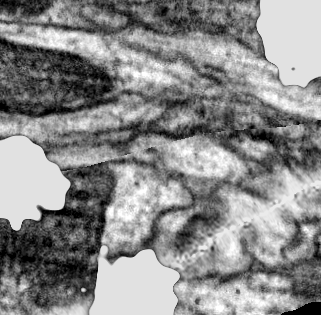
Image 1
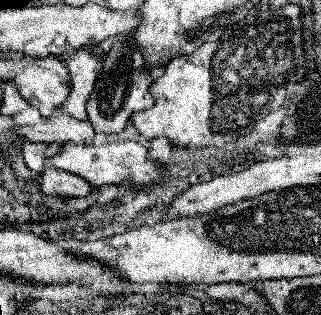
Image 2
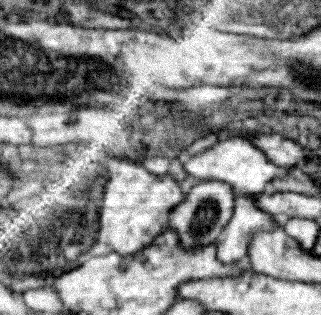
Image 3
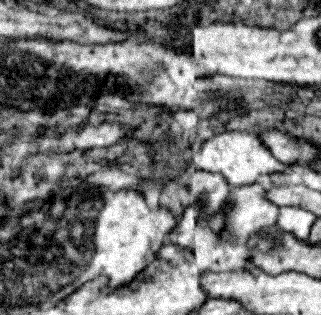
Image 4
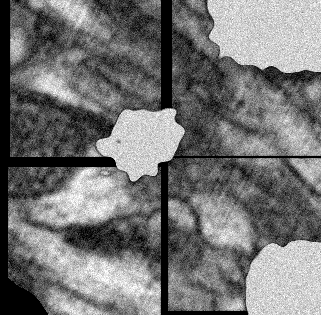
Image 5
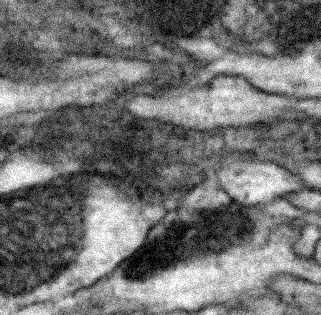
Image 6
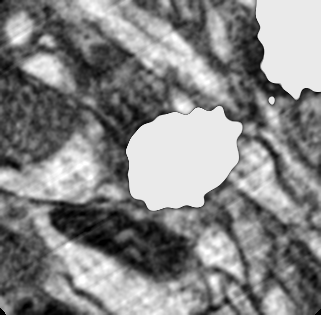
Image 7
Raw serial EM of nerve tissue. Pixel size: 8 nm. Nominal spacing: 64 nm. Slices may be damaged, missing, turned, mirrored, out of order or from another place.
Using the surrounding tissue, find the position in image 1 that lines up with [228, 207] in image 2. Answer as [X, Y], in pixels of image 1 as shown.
[86, 104]

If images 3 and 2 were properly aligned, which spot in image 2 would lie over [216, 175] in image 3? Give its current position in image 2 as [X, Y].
[106, 144]

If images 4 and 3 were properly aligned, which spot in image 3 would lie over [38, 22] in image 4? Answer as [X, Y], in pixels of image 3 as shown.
[30, 12]

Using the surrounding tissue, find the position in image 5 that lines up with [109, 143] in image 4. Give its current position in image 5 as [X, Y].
[146, 99]

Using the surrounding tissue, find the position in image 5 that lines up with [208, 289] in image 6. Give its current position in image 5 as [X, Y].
[125, 299]

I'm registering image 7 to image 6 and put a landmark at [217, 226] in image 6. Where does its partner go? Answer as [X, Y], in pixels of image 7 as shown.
[152, 246]

